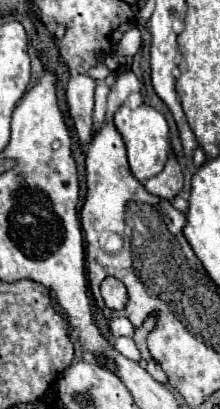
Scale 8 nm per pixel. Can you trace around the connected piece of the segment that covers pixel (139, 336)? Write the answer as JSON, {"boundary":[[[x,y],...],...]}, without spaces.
{"boundary":[[[140,326],[140,328],[134,332],[134,342],[136,342],[138,350],[142,352],[142,358],[144,358],[144,360],[150,360],[150,352],[148,352],[148,348],[146,348],[146,336],[148,336],[148,332],[150,332],[150,330],[146,330],[144,326]]]}

